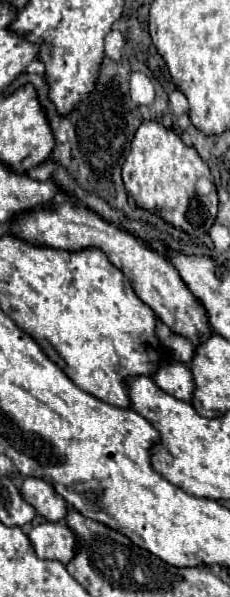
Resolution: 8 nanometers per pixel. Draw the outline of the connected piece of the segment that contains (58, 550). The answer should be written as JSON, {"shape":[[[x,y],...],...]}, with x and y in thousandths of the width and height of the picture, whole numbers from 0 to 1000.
{"shape":[[[187,874],[117,894],[152,928],[187,938],[257,938],[291,945],[326,931],[326,894],[283,874]]]}

